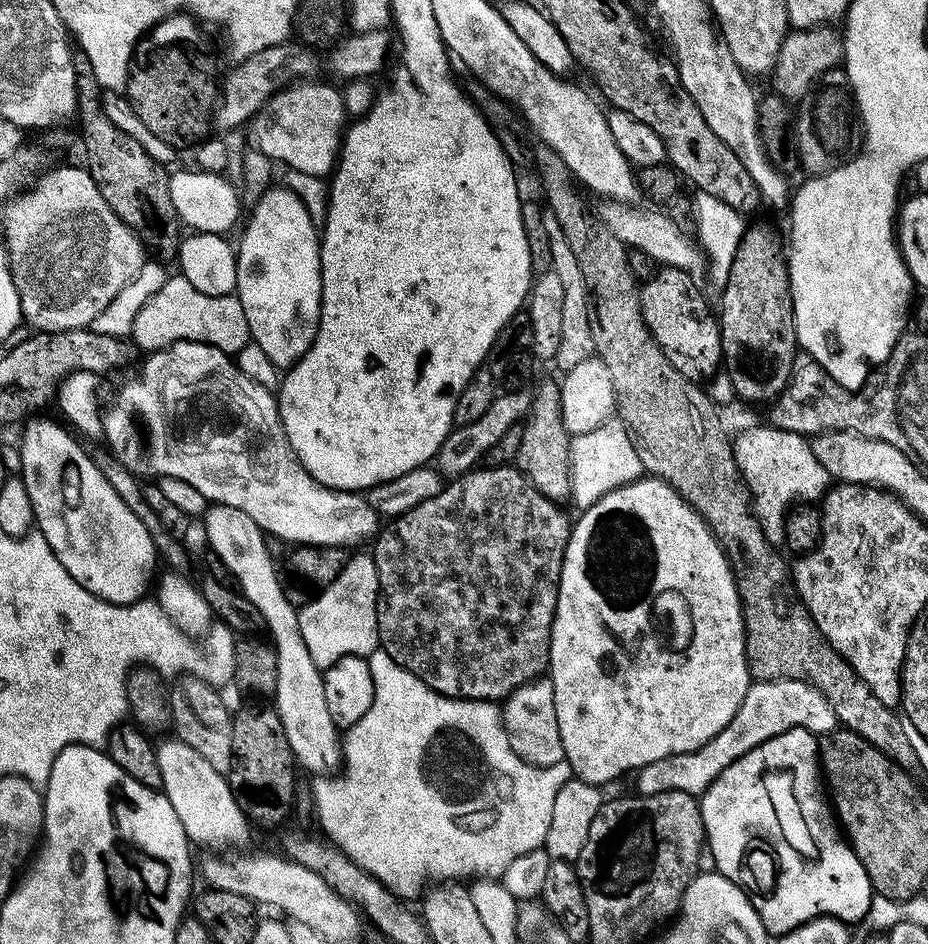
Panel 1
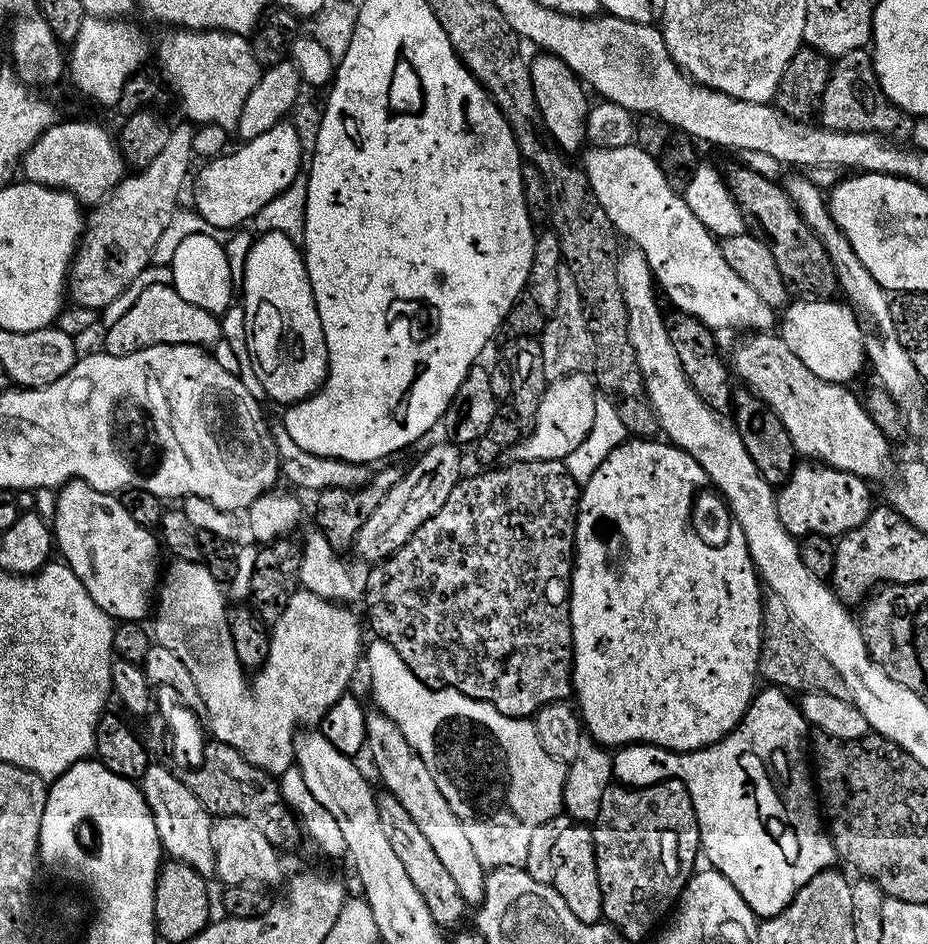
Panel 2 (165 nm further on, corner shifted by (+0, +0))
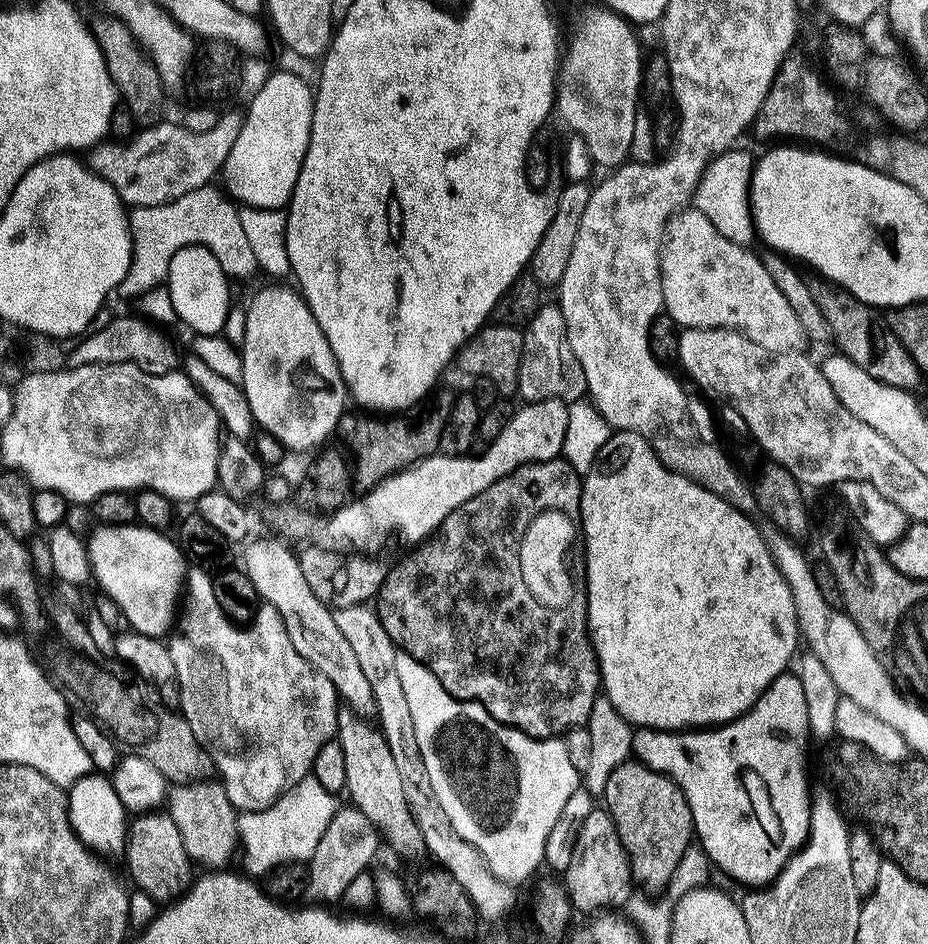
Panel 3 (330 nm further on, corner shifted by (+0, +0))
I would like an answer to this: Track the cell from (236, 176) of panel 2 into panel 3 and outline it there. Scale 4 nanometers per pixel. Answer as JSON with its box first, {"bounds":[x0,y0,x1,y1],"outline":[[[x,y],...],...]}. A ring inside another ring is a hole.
{"bounds":[222,72,316,208],"outline":[[[276,72],[264,80],[264,85],[252,96],[248,110],[243,115],[241,133],[230,150],[222,169],[223,187],[237,205],[250,208],[284,208],[292,198],[292,191],[298,182],[302,162],[312,133],[312,115],[316,109],[313,85],[307,84],[296,72]]]}

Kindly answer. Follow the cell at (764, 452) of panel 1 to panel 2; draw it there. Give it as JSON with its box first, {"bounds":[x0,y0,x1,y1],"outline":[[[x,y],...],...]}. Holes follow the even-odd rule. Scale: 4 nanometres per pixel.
{"bounds":[776,462,874,538],"outline":[[[800,462],[785,484],[776,492],[776,509],[782,526],[797,538],[814,535],[839,538],[866,522],[874,501],[868,489],[869,481],[837,468],[829,468],[819,462]]]}

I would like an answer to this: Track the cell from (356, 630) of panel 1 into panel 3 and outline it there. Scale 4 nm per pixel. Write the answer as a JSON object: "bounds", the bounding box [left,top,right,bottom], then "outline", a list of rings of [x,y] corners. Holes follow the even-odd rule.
{"bounds":[166,566,338,813],"outline":[[[199,566],[189,567],[178,623],[166,643],[176,671],[179,711],[203,744],[215,771],[220,771],[226,798],[237,813],[266,810],[311,773],[318,750],[336,735],[338,695],[330,678],[307,664],[294,650],[274,606],[261,603],[250,623],[241,626],[224,613],[218,598],[214,598],[212,576]]]}

